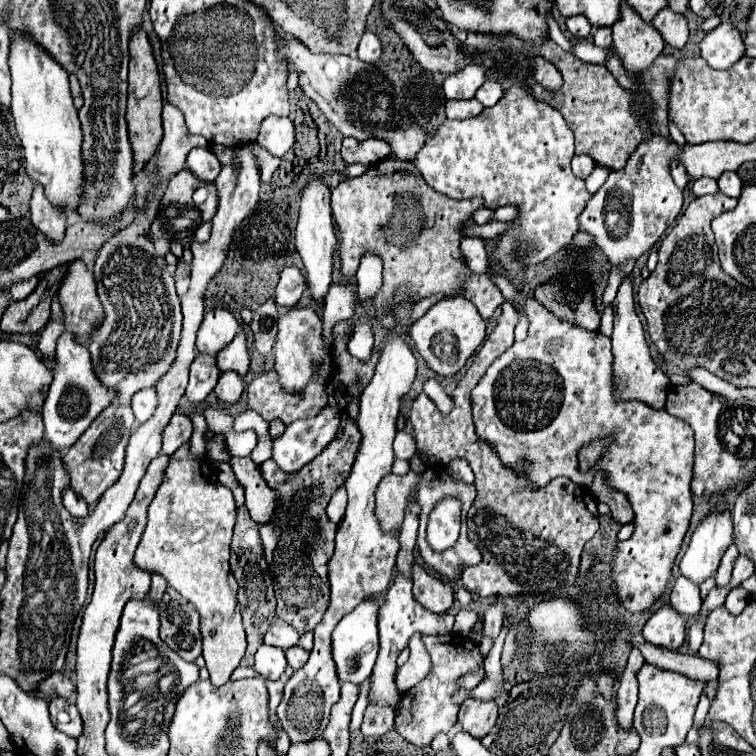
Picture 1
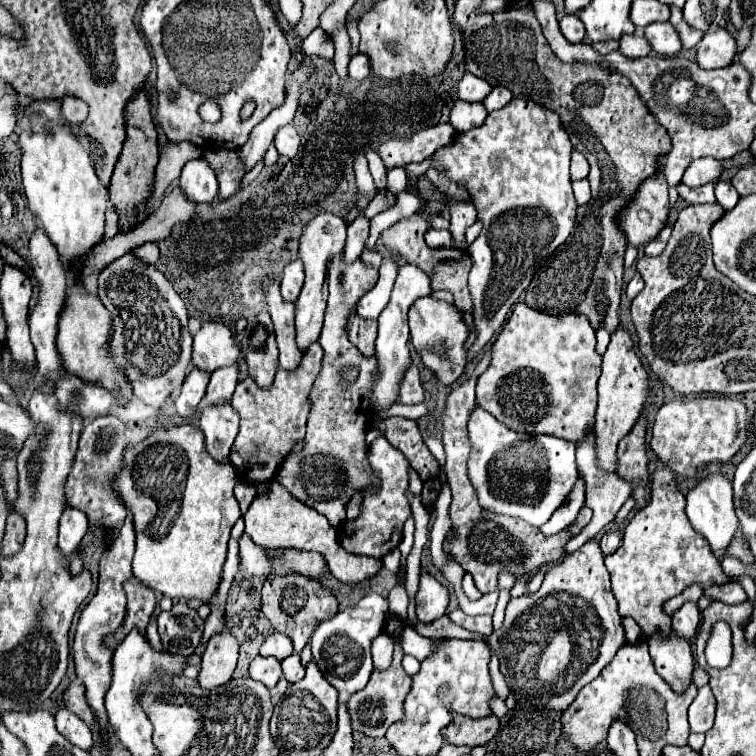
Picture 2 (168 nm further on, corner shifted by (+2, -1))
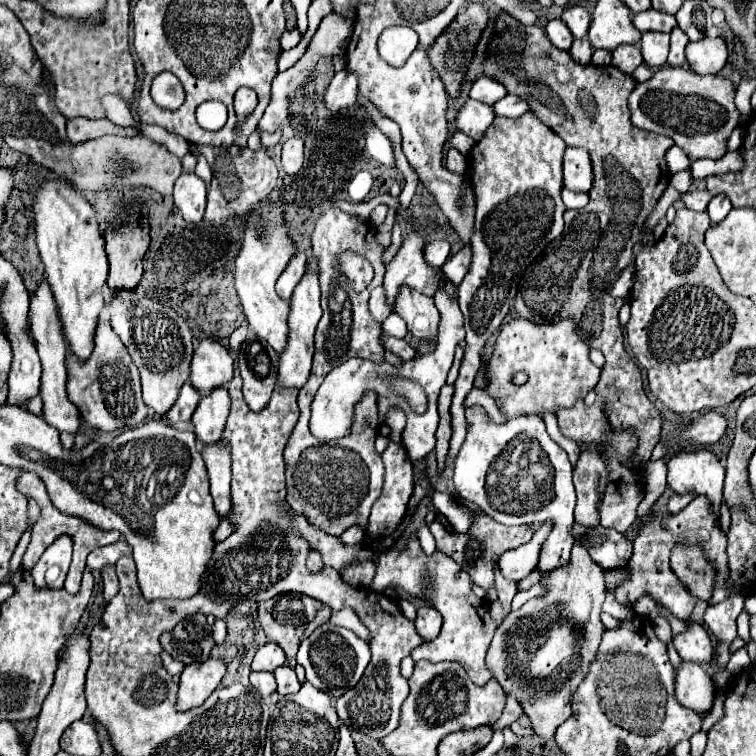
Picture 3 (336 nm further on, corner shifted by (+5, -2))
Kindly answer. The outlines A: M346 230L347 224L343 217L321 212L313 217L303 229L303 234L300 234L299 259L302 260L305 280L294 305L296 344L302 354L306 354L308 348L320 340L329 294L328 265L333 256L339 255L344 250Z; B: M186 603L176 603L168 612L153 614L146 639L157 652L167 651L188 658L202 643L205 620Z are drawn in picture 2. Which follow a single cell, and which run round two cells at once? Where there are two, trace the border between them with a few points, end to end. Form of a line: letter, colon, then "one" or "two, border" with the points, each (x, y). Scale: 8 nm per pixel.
A: one
B: two, border (157, 613), (157, 633), (165, 650)

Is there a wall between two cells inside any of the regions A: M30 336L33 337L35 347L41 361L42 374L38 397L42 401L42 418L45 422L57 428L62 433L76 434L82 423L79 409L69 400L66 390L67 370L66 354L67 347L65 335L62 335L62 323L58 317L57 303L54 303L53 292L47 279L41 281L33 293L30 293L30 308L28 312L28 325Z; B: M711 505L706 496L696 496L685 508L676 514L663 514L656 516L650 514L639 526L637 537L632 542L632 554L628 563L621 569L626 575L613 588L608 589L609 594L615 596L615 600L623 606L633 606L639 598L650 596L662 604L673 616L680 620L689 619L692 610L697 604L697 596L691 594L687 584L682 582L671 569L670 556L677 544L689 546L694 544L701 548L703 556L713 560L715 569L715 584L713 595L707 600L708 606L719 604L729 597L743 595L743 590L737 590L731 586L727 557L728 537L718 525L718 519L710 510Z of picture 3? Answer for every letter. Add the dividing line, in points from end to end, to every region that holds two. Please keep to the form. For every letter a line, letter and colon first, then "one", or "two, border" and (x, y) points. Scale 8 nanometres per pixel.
A: one
B: one

